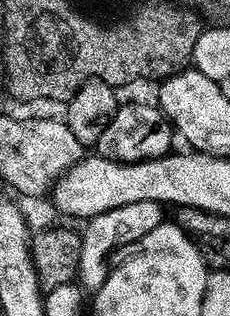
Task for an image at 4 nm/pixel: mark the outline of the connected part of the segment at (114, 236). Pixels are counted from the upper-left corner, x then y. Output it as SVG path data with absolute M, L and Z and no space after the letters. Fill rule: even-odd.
M147 201L146 203L126 203L126 207L114 207L102 215L91 218L88 225L82 230L80 243L80 257L77 260L76 277L78 285L84 291L95 291L102 287L102 283L110 272L108 256L115 251L119 245L135 246L154 227L158 227L165 220L165 210L159 201Z

